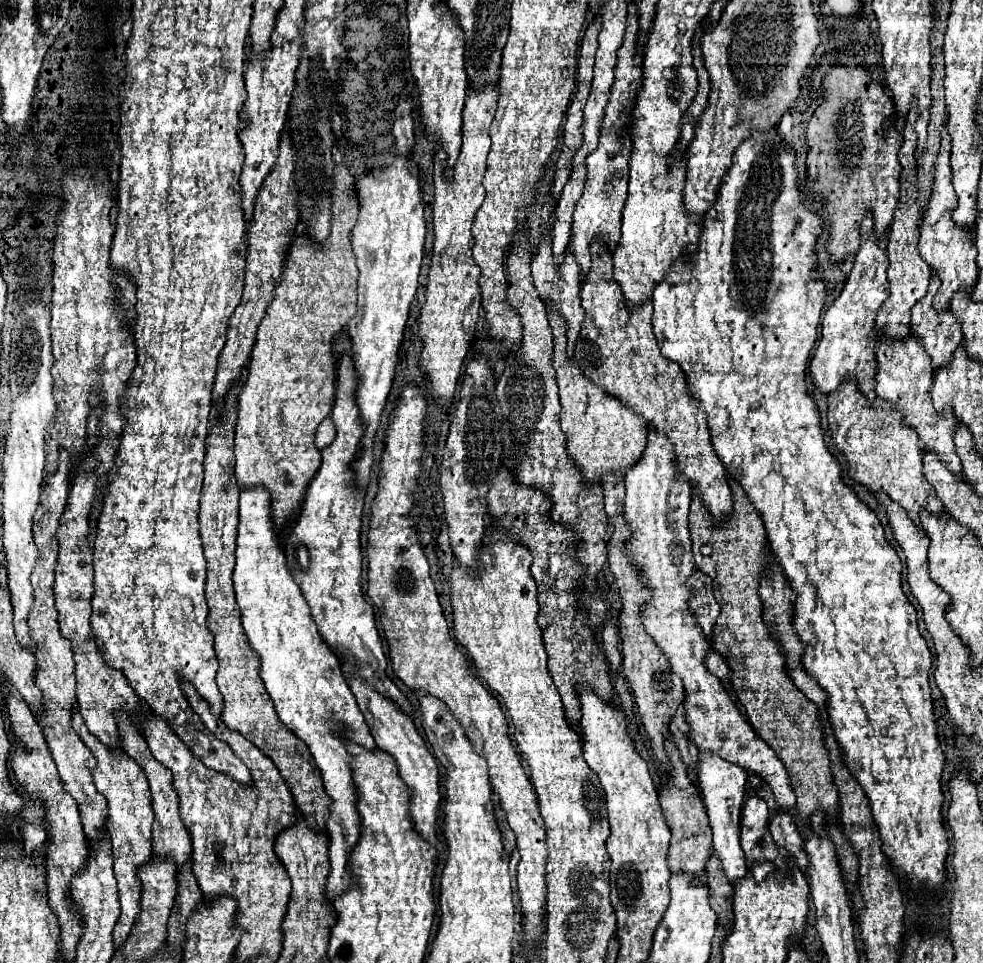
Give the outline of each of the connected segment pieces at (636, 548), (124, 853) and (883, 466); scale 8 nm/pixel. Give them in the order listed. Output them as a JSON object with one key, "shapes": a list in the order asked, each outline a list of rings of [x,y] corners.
{"shapes":[[[[648,425],[648,445],[644,455],[638,459],[638,463],[634,463],[634,467],[626,471],[624,503],[624,517],[632,533],[626,543],[626,551],[630,559],[638,563],[642,579],[652,591],[652,601],[644,607],[642,615],[644,627],[658,647],[668,655],[672,671],[676,671],[684,683],[684,707],[686,719],[690,723],[688,737],[696,743],[696,747],[700,751],[712,751],[718,757],[744,767],[746,771],[756,771],[770,783],[776,803],[782,809],[790,809],[796,803],[796,795],[790,787],[790,779],[786,777],[786,767],[778,763],[776,753],[754,733],[728,691],[722,687],[720,679],[704,665],[710,643],[696,625],[696,617],[688,603],[690,589],[686,587],[688,575],[692,575],[696,569],[688,531],[688,507],[692,499],[692,487],[688,485],[688,479],[678,471],[672,443],[668,443],[666,437]]],[[[72,707],[72,729],[80,735],[84,745],[94,753],[96,767],[92,771],[92,781],[96,789],[106,797],[108,803],[108,817],[106,817],[106,829],[112,839],[112,859],[114,859],[114,877],[118,881],[118,895],[122,905],[122,915],[118,917],[118,923],[114,927],[114,947],[120,947],[124,939],[128,937],[128,931],[132,929],[132,923],[140,911],[140,891],[142,883],[136,875],[138,867],[146,863],[152,855],[152,799],[150,789],[144,771],[134,763],[132,757],[124,755],[122,749],[108,749],[104,747],[86,727],[78,707]]],[[[846,381],[828,395],[828,425],[832,431],[832,441],[846,455],[850,465],[850,477],[856,483],[876,493],[884,491],[908,511],[914,523],[920,523],[920,507],[926,507],[936,515],[942,513],[944,505],[922,473],[918,433],[914,431],[914,427],[904,423],[904,415],[896,409],[896,405],[888,401],[884,403],[884,399],[880,397],[870,403],[860,393],[854,381]]]]}

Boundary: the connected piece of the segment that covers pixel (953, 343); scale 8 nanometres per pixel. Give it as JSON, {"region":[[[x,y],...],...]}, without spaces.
{"region":[[[932,273],[928,293],[912,307],[912,323],[910,323],[910,329],[922,339],[922,345],[928,351],[934,369],[948,363],[954,349],[958,349],[962,343],[960,321],[954,317],[954,313],[950,309],[938,313],[932,307],[932,299],[938,287],[940,279],[936,279],[936,275]]]}

